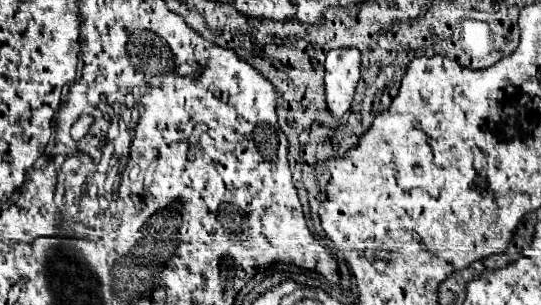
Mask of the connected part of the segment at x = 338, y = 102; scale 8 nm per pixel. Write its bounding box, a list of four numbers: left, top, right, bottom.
[324,49,360,119]

